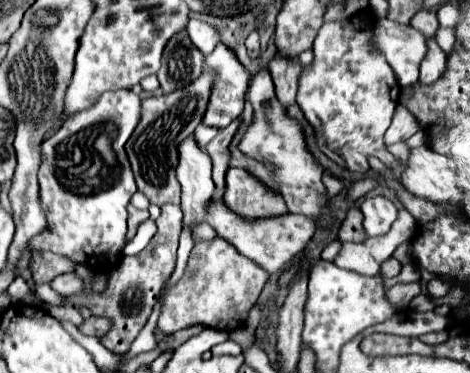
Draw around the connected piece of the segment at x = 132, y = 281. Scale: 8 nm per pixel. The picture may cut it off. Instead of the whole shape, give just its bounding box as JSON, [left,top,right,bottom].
[71,204,181,354]

